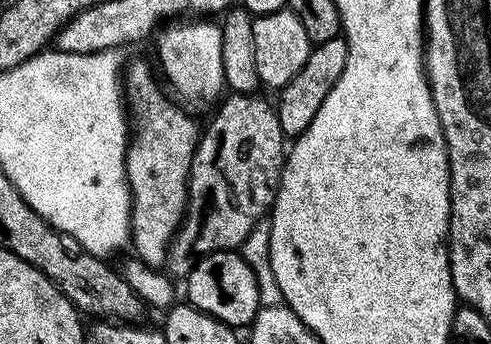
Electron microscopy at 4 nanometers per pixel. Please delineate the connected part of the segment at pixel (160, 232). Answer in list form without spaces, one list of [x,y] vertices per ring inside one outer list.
[[[136,59],[129,67],[127,64],[124,71],[124,96],[131,116],[132,113],[134,115],[124,168],[127,171],[128,187],[132,195],[131,217],[128,220],[128,226],[132,233],[132,243],[135,249],[133,252],[148,267],[158,269],[167,262],[169,245],[180,227],[187,207],[189,169],[199,143],[200,127],[199,125],[197,127],[195,121],[184,110],[175,107],[178,105],[161,87],[153,64],[149,63],[144,59]]]

